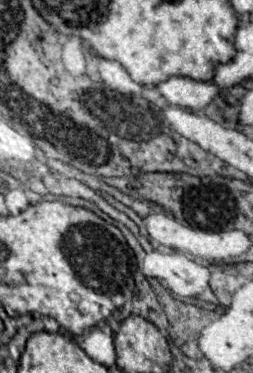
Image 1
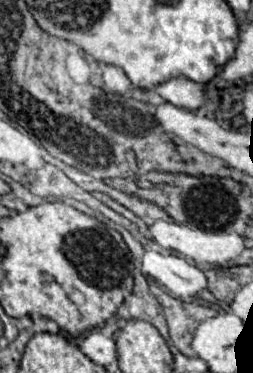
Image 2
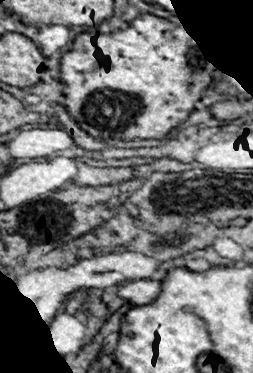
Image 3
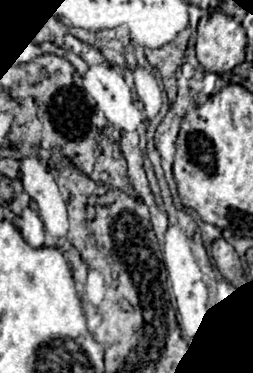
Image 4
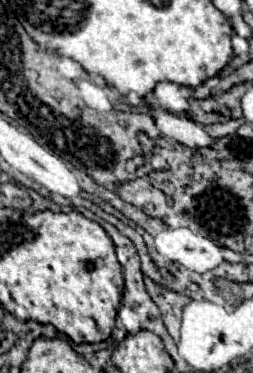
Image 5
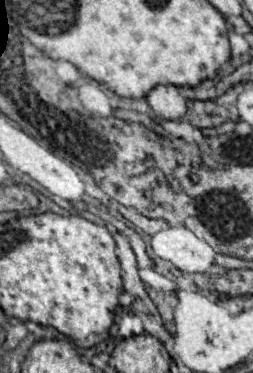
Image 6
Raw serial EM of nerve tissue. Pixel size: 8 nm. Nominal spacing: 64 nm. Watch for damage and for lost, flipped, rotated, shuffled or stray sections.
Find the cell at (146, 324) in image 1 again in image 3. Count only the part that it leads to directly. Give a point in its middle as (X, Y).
(14, 59)

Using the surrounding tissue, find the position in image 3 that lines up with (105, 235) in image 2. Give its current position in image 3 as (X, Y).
(115, 135)

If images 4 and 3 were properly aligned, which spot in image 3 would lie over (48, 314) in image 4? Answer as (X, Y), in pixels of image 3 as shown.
(229, 296)

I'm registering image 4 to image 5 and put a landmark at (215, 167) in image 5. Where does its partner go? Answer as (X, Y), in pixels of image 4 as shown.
(45, 146)

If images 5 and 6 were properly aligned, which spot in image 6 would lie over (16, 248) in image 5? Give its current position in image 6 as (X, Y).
(16, 248)

